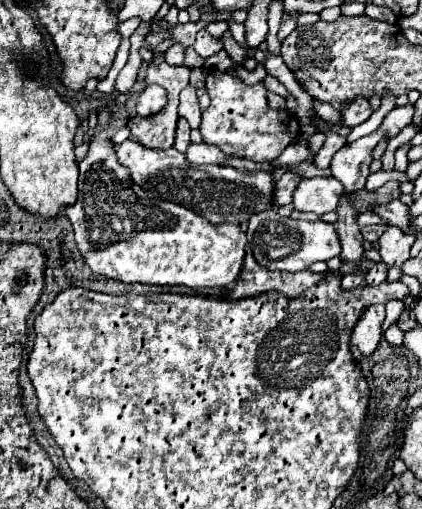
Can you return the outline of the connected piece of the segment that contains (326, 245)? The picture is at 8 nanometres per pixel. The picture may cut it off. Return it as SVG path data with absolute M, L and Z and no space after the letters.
M264 210L256 212L248 220L248 246L252 248L252 254L260 266L266 266L268 270L280 270L280 272L300 272L306 270L312 262L318 260L330 260L334 256L340 256L340 240L336 238L334 224L316 220L292 220L278 216L276 210Z

